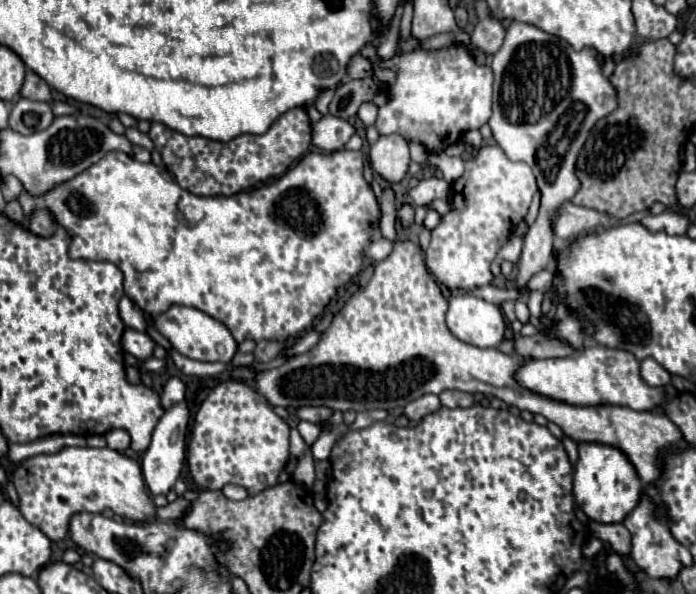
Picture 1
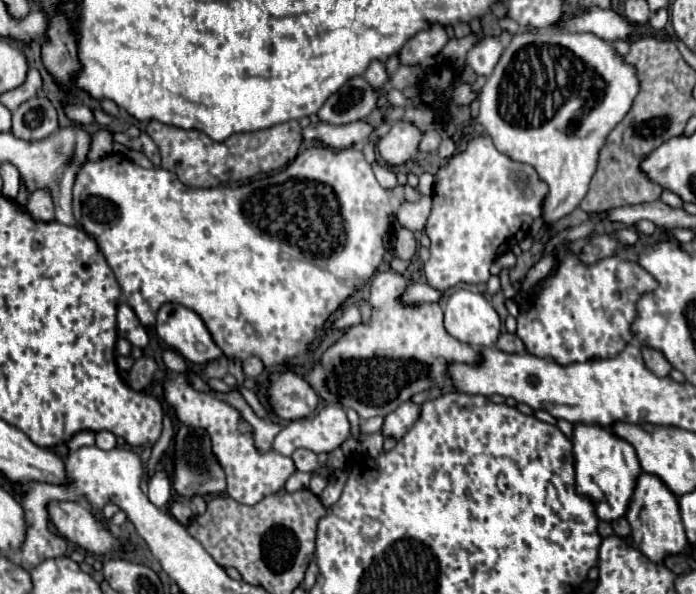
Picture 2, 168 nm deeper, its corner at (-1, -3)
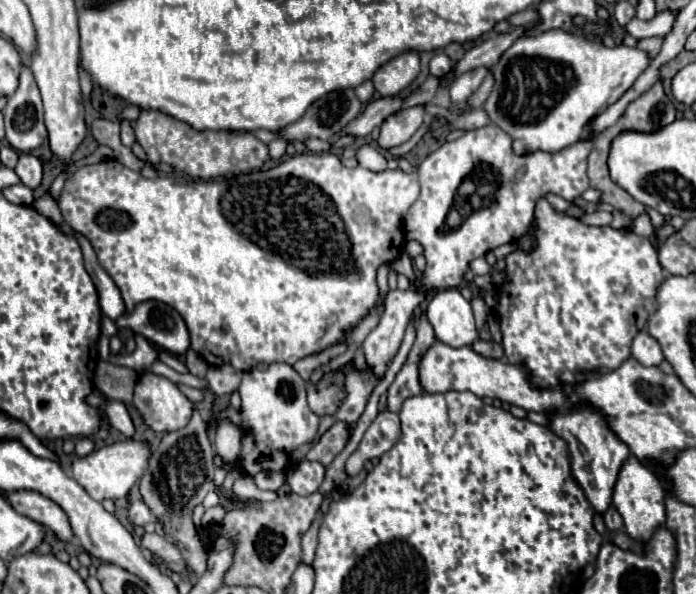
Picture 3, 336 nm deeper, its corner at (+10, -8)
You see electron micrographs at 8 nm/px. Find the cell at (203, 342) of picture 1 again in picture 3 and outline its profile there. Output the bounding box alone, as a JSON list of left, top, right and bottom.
[116,300,190,356]

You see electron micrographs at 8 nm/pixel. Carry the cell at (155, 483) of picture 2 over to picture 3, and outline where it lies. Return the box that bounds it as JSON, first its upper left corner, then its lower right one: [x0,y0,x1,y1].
[128,500,154,526]

